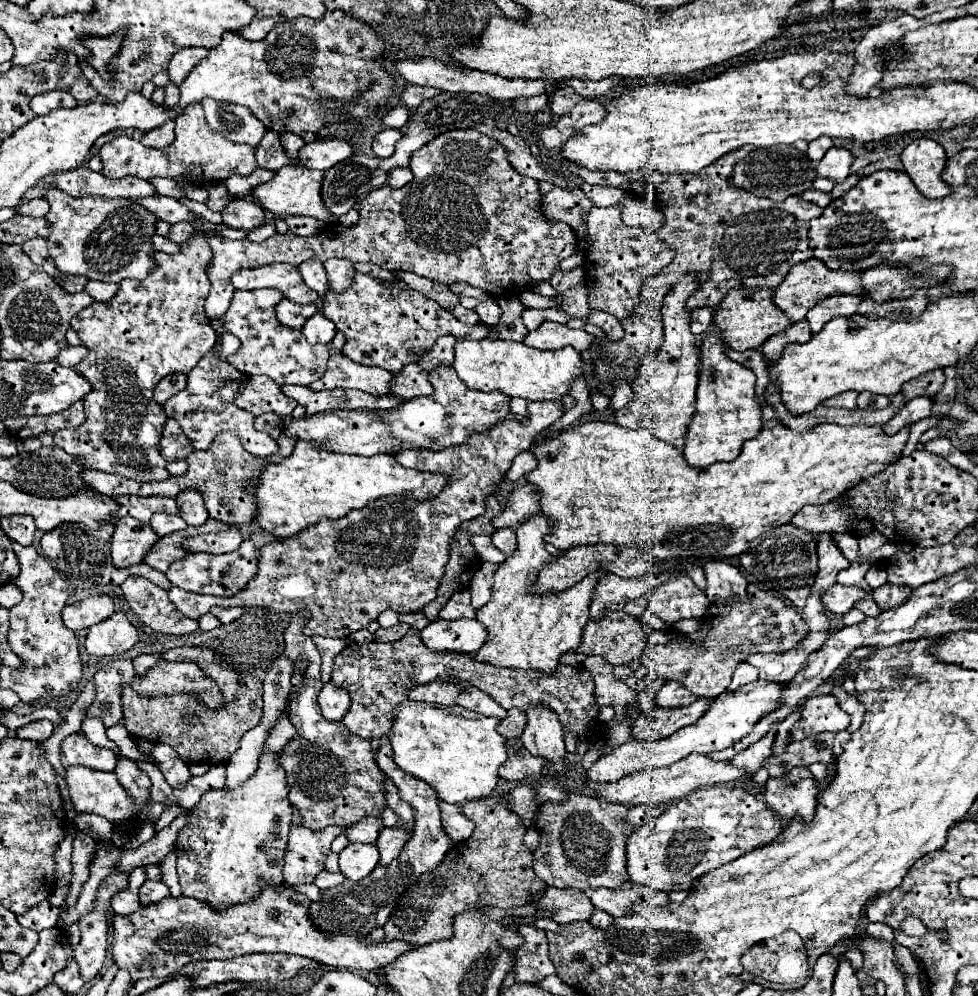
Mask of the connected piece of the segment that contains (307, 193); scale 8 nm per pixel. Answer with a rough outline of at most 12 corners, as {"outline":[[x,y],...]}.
{"outline":[[283,166],[253,188],[257,202],[279,218],[313,216],[321,208],[323,172]]}

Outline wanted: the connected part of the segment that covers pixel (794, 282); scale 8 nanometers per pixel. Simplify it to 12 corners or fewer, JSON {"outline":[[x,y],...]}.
{"outline":[[795,264],[773,304],[803,320],[823,298],[861,292],[861,274]]}

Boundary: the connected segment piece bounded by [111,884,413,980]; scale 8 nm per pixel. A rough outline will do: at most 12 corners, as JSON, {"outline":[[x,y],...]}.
{"outline":[[265,886],[213,912],[179,896],[111,918],[131,980],[189,962],[287,952],[377,970],[405,942],[329,936],[311,900]]}

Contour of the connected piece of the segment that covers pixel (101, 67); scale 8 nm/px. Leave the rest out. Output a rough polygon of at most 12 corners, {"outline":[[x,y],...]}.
{"outline":[[123,30],[109,36],[87,36],[85,60],[103,80],[111,80],[109,62],[125,38]]}

